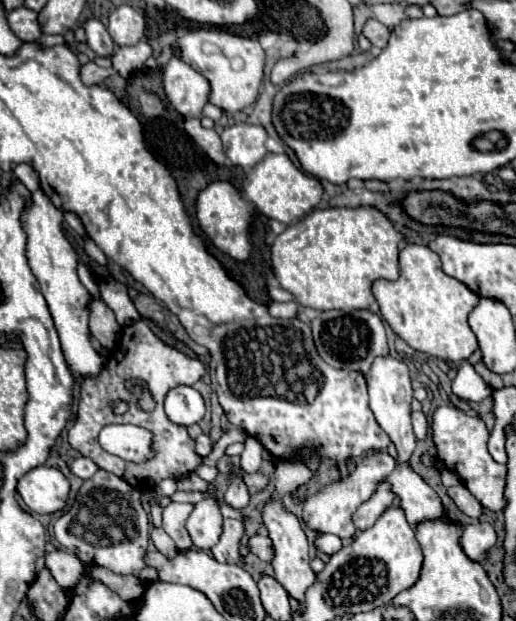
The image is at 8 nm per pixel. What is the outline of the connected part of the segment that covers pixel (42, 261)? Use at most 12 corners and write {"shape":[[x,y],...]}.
{"shape":[[39,189],[21,223],[73,373],[105,359],[89,333],[89,291],[63,235],[63,211]]}

